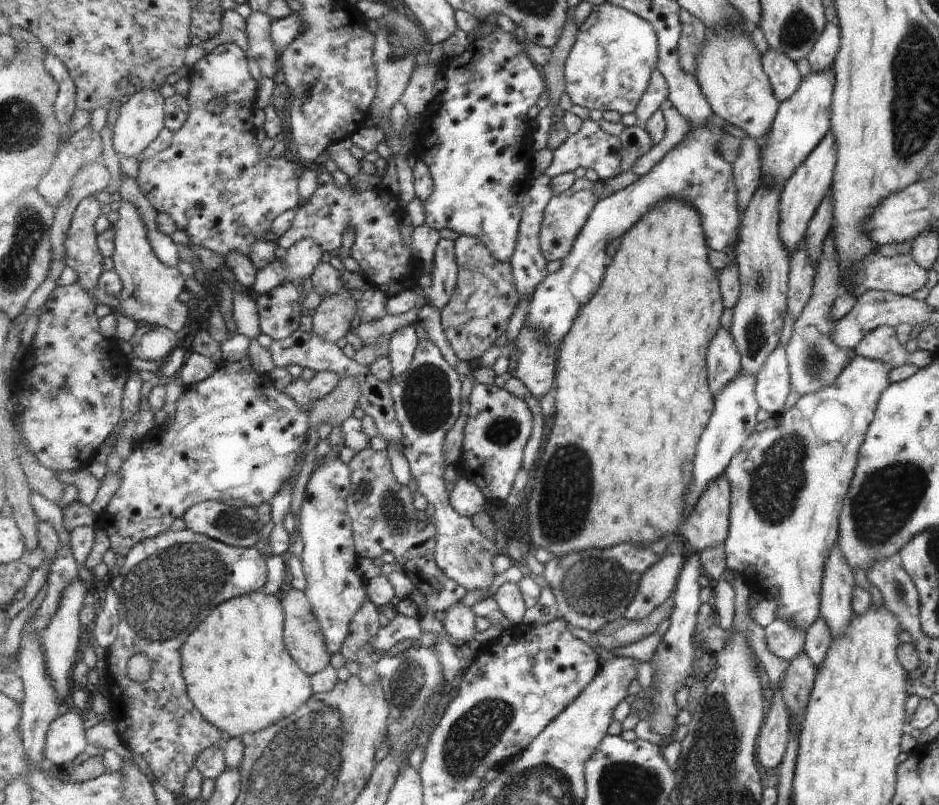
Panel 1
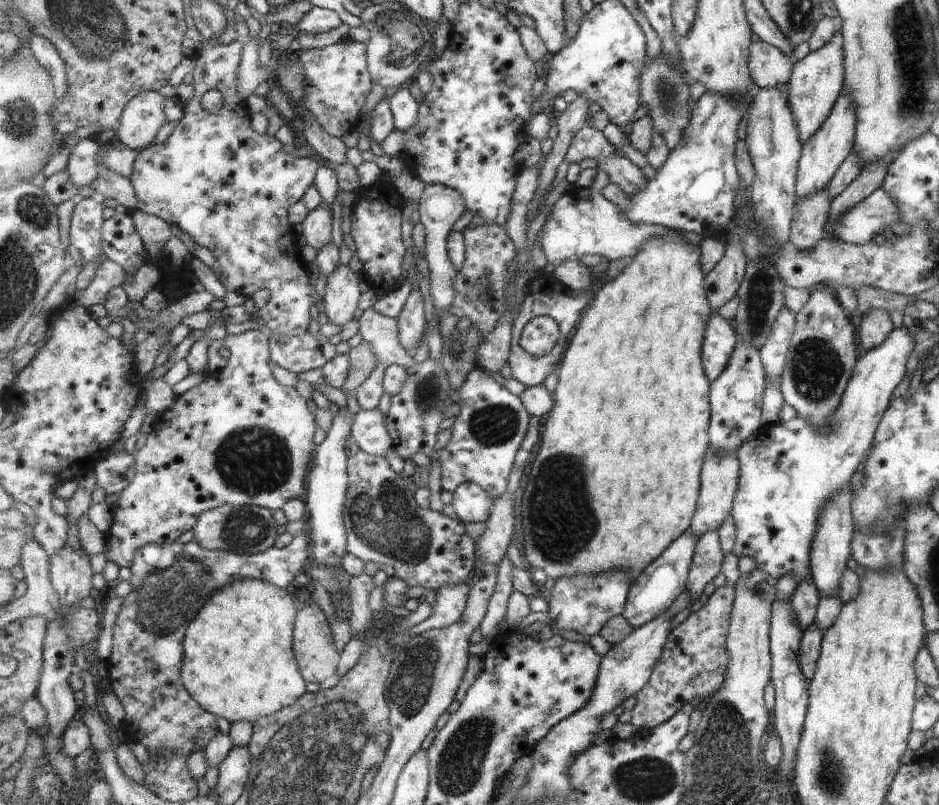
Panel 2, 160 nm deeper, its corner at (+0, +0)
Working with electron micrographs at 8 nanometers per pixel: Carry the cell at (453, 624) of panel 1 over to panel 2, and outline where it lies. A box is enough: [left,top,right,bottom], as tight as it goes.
[411,582,469,635]

